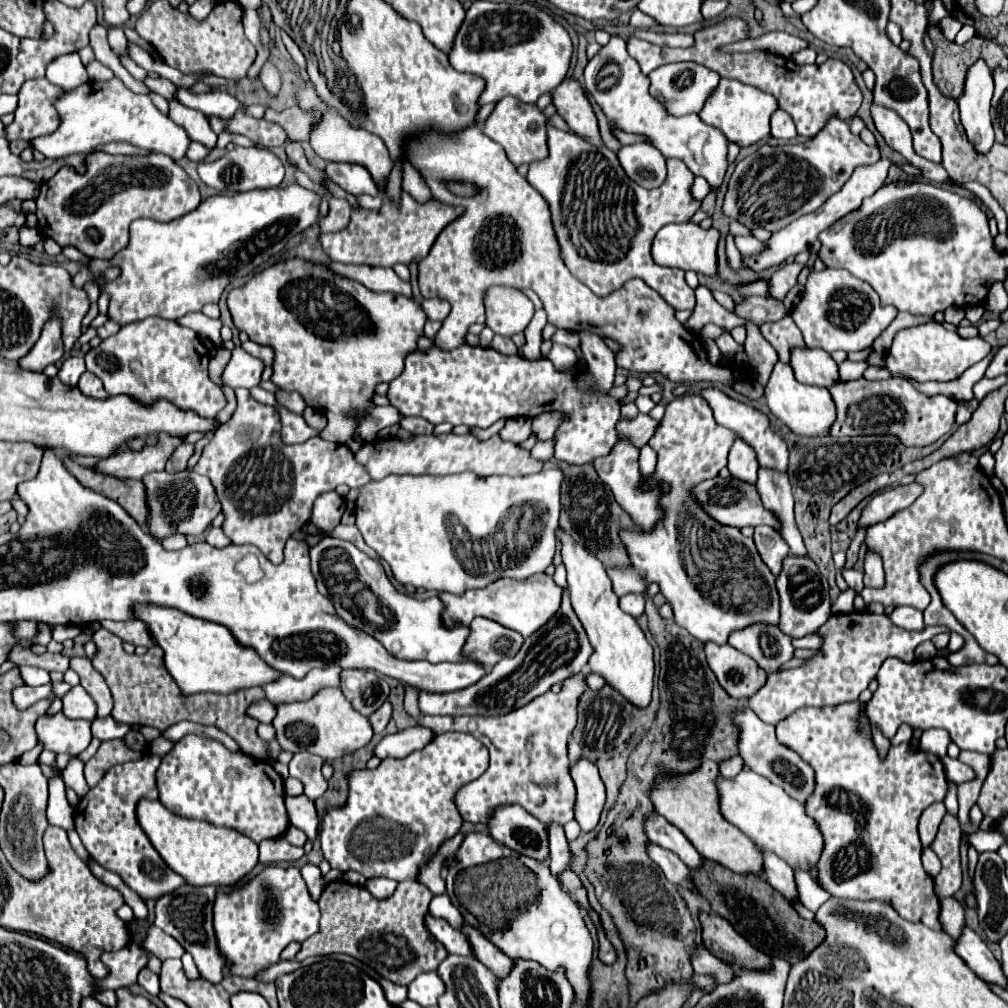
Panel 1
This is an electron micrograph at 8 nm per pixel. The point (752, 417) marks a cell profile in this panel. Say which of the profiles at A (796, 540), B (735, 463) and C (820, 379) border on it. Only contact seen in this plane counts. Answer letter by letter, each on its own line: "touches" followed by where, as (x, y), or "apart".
A: touches (772, 469)
B: touches (751, 447)
C: apart

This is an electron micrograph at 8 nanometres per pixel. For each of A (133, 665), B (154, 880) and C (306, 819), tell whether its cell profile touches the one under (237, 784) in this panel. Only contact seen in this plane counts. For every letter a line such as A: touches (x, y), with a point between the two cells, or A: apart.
A: touches (254, 757)
B: touches (155, 779)
C: touches (287, 810)

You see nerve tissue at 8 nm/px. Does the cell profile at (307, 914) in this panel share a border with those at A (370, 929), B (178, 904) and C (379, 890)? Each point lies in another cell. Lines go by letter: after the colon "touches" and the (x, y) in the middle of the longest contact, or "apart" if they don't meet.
A: touches (318, 923)
B: touches (215, 932)
C: apart

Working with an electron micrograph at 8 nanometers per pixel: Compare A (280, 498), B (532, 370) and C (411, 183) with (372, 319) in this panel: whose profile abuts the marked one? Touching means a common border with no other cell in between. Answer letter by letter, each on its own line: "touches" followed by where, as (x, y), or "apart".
A: touches (330, 441)
B: touches (403, 365)
C: apart

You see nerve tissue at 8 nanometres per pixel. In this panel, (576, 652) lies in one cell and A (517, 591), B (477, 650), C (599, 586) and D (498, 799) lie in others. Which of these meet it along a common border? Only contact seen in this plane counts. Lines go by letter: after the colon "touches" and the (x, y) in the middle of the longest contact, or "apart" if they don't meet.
A: touches (550, 619)
B: touches (508, 657)
C: touches (582, 626)
D: touches (483, 715)

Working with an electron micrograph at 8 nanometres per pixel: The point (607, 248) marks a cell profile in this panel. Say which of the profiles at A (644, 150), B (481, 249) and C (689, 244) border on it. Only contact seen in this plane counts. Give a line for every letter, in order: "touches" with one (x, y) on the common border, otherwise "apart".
A: touches (635, 181)
B: touches (577, 277)
C: touches (652, 243)

